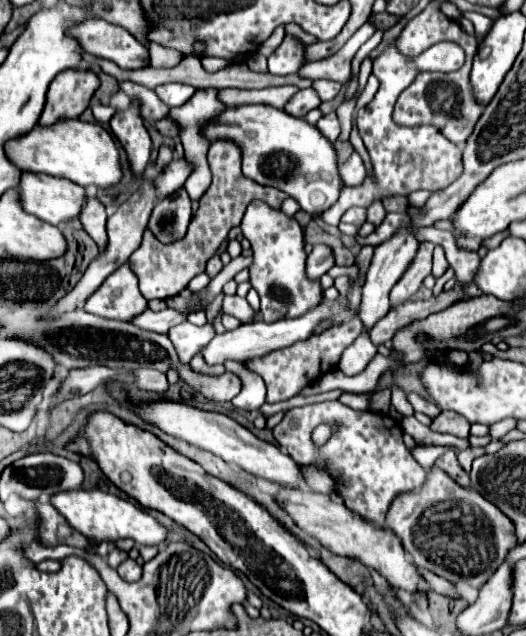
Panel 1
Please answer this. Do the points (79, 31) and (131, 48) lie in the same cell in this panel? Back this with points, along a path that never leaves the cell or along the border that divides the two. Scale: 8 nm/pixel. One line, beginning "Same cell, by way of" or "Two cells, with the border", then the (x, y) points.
Same cell, by way of (90, 44), (129, 52)

